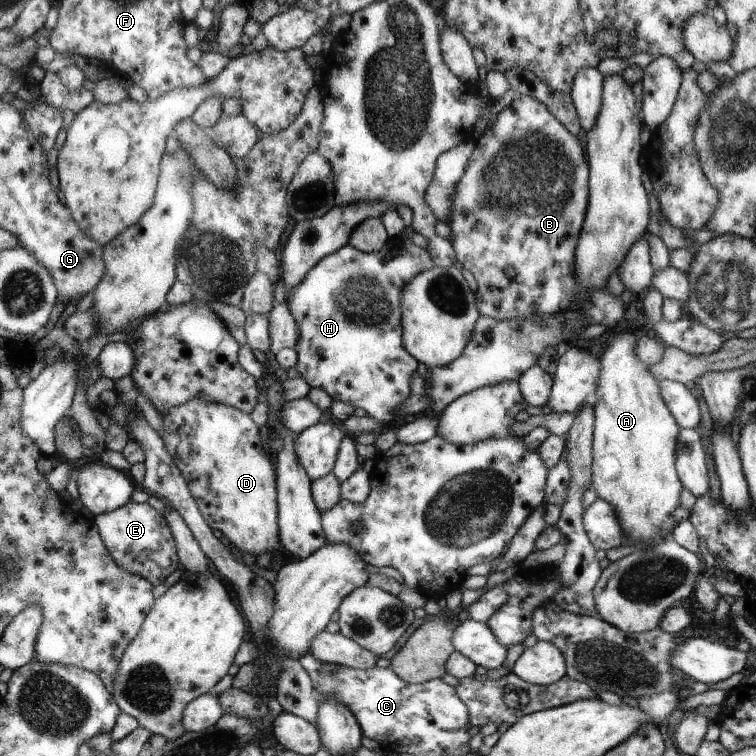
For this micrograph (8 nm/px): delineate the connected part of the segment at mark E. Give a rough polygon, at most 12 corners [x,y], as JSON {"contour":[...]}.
{"contour":[[128,501],[92,517],[111,556],[152,584],[178,568],[166,517]]}

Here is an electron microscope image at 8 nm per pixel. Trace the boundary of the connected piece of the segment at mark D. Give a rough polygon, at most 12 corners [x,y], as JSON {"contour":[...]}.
{"contour":[[200,397],[162,438],[206,524],[260,562],[282,544],[252,418]]}

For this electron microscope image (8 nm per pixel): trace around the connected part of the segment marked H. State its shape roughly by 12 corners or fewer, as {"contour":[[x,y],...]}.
{"contour":[[402,235],[323,256],[289,294],[296,370],[384,430],[411,395]]}

